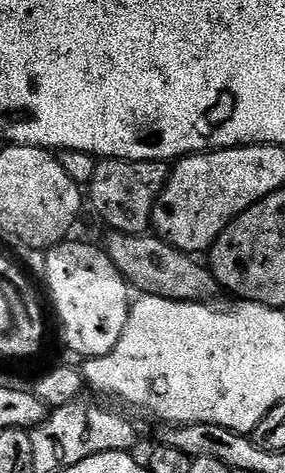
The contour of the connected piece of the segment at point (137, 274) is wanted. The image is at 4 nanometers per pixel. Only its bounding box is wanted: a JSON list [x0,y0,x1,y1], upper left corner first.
[104,233,220,301]

